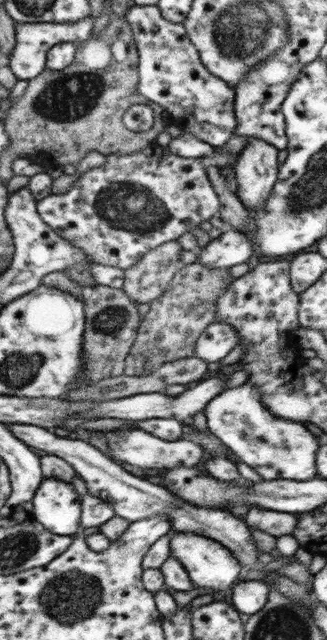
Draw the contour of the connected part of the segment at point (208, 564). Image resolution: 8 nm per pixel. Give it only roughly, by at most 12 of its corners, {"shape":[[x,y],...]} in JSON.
{"shape":[[175,531],[170,557],[186,568],[194,588],[216,596],[243,575],[222,544]]}

